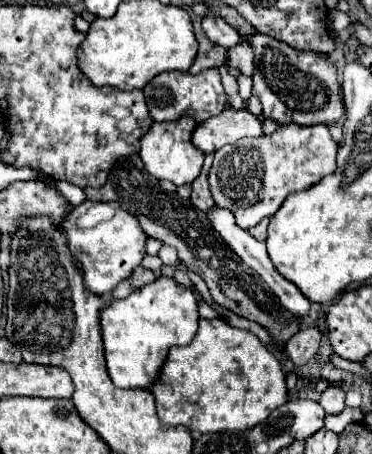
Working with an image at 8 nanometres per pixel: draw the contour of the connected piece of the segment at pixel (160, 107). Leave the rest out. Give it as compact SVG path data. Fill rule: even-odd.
M205 69L197 75L191 75L187 71L165 71L149 85L143 87L145 101L149 107L149 115L153 121L173 121L179 117L193 117L197 123L221 113L221 109L227 103L227 95L221 85L221 75L217 69Z

